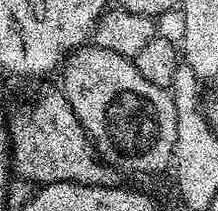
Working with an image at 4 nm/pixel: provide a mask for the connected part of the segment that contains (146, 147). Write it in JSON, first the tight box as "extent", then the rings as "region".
{"extent":[62,45,178,173],"region":[[[95,45],[76,48],[62,64],[62,90],[70,109],[82,121],[86,133],[104,162],[121,173],[160,171],[172,163],[178,133],[178,117],[171,94],[146,81],[133,60]]]}

